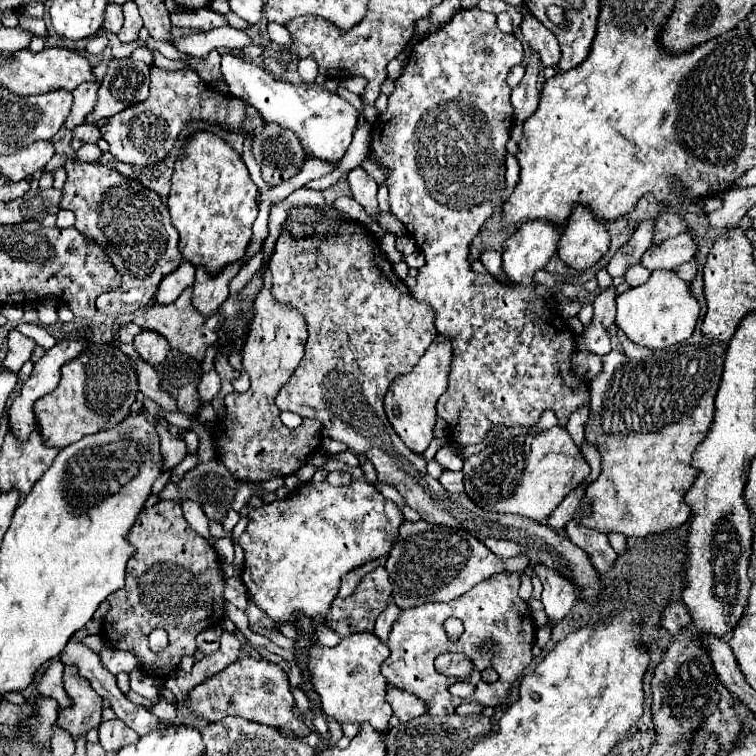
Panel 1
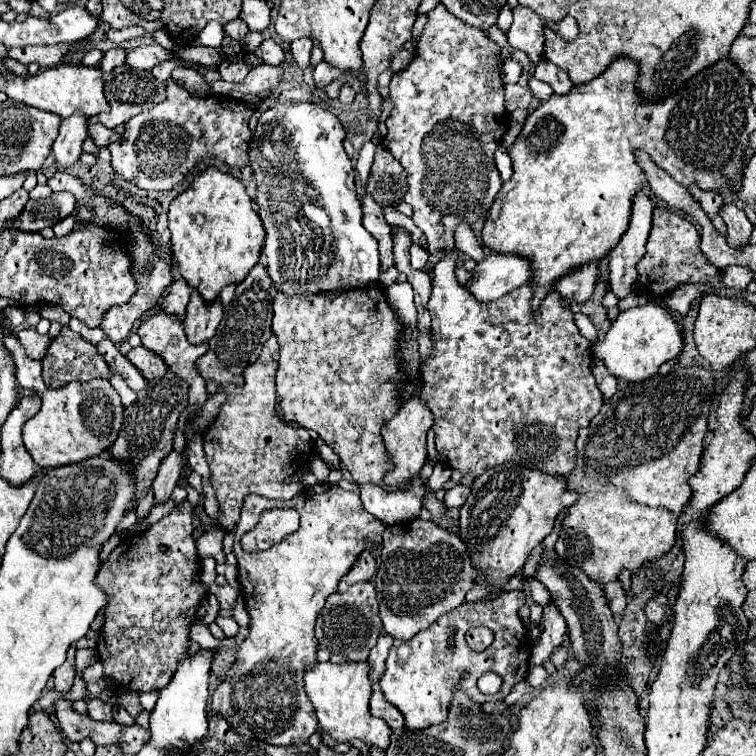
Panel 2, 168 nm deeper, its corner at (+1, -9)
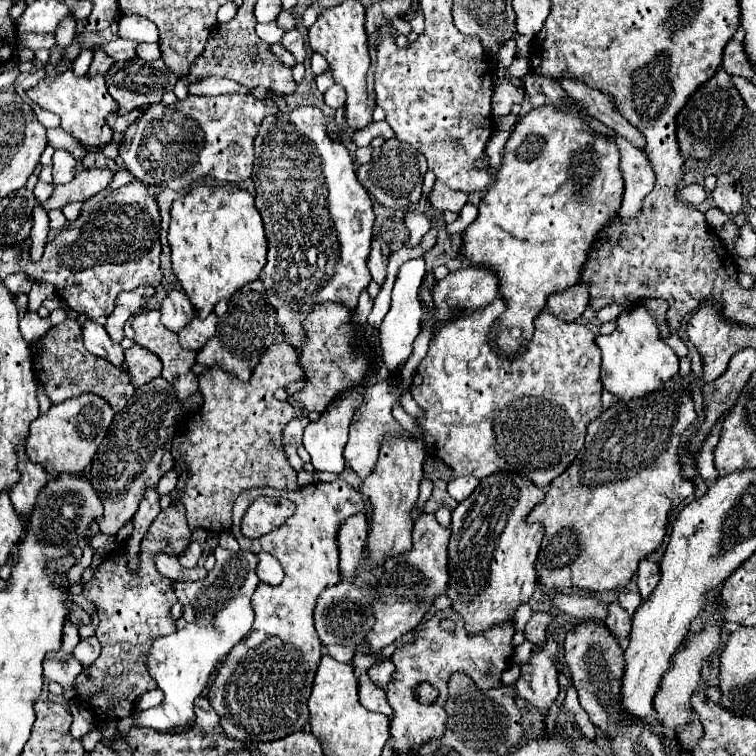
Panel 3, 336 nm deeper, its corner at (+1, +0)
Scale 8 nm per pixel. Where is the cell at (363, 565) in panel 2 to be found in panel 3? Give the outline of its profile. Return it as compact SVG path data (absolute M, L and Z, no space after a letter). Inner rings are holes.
M356 513L348 517L336 535L338 551L340 551L340 573L344 577L354 577L354 571L360 565L368 535L368 521L366 513Z

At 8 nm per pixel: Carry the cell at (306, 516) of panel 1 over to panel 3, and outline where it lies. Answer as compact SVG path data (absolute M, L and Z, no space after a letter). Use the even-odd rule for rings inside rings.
M336 479L332 483L310 483L298 491L276 491L270 487L246 489L234 501L232 533L240 547L274 555L280 561L286 577L276 587L268 583L258 585L258 591L252 595L254 625L242 643L232 647L232 651L222 659L218 675L210 685L208 701L222 719L220 725L230 739L240 743L276 741L300 731L308 721L306 703L318 663L322 659L322 643L314 629L312 609L318 599L316 595L340 581L336 533L342 519L358 511L366 511L366 501L362 499L362 493L344 479ZM266 495L286 497L296 509L282 527L258 539L248 539L240 531L240 521L248 505Z

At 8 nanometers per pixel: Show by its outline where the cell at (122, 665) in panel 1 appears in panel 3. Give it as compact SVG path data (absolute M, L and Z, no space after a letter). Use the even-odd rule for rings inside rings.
M74 657L68 659L44 659L44 677L50 681L56 681L64 687L64 699L74 695L74 679L82 671L82 663Z

